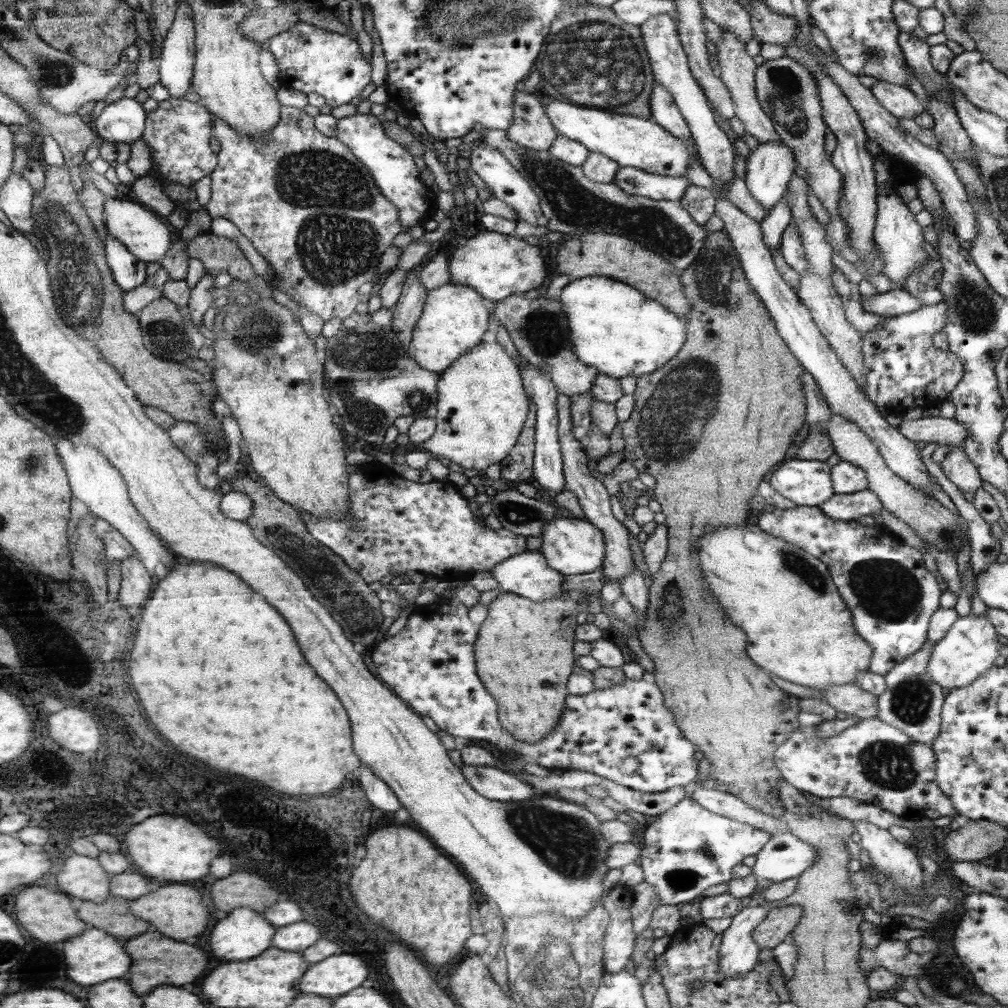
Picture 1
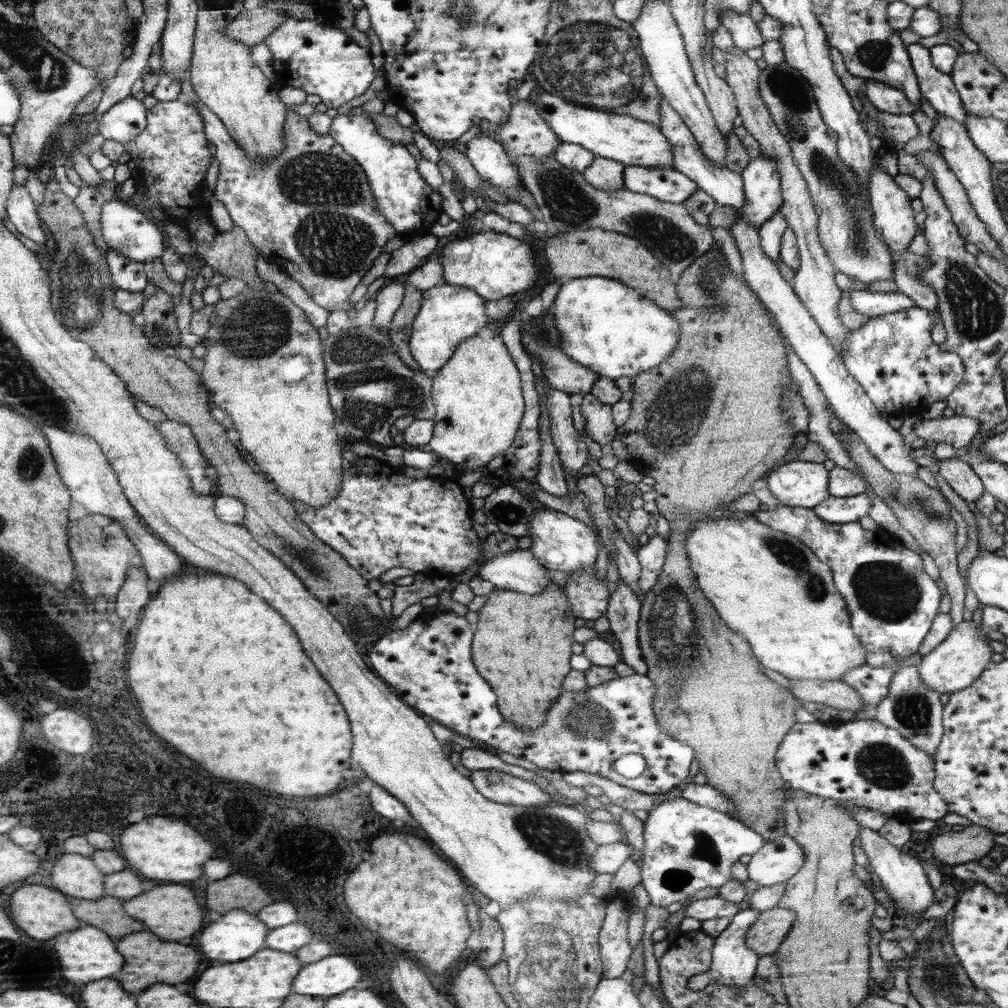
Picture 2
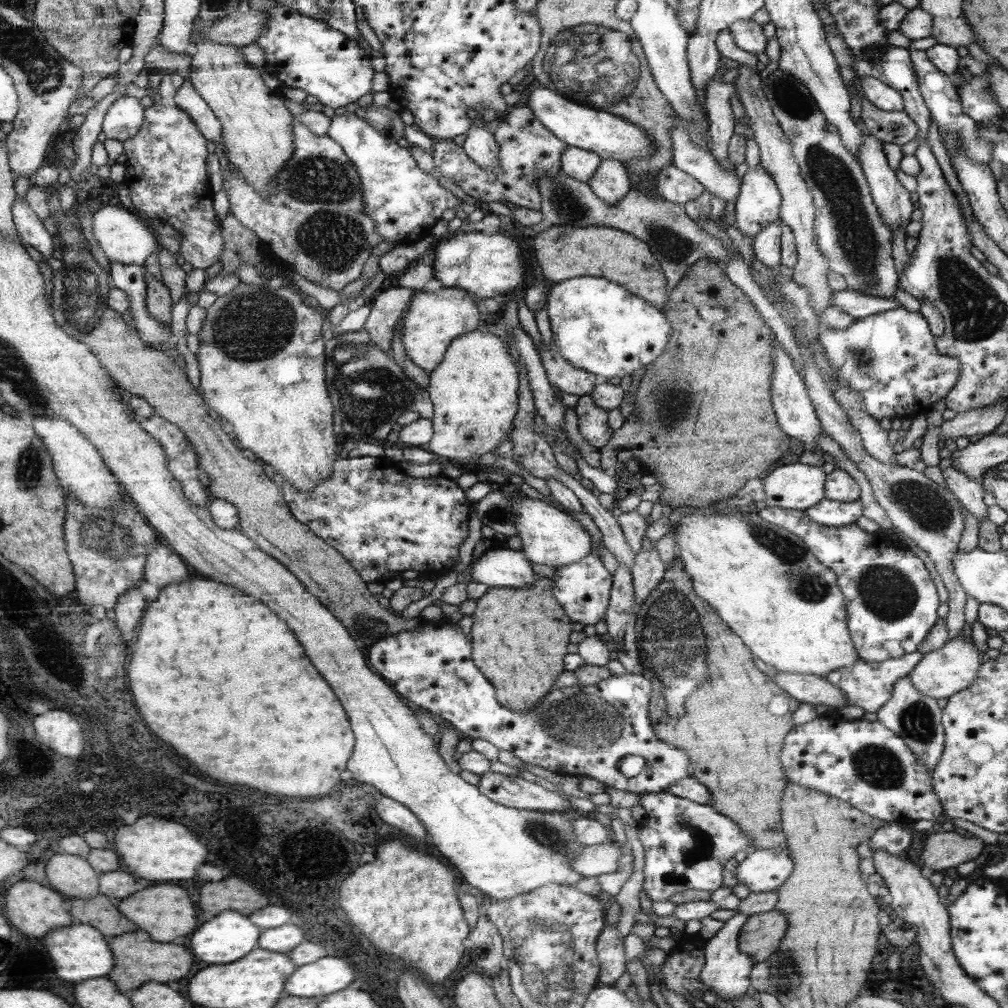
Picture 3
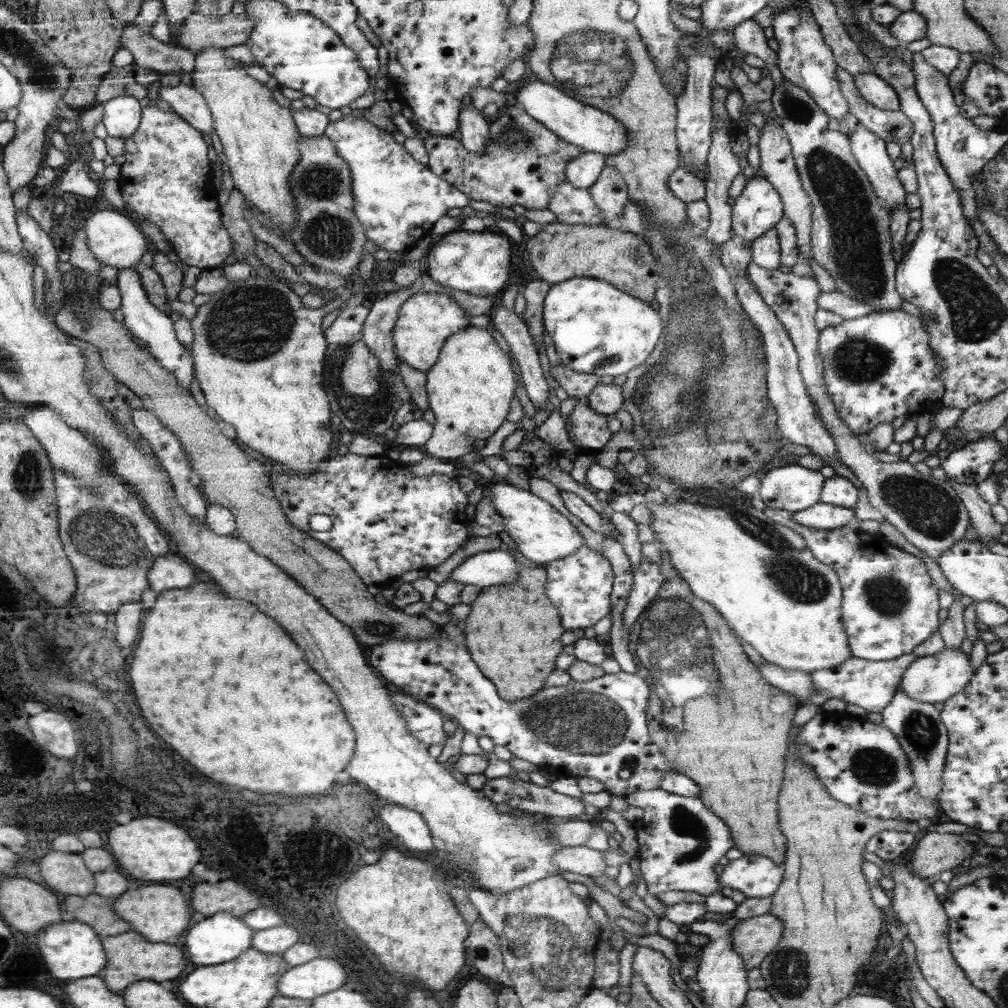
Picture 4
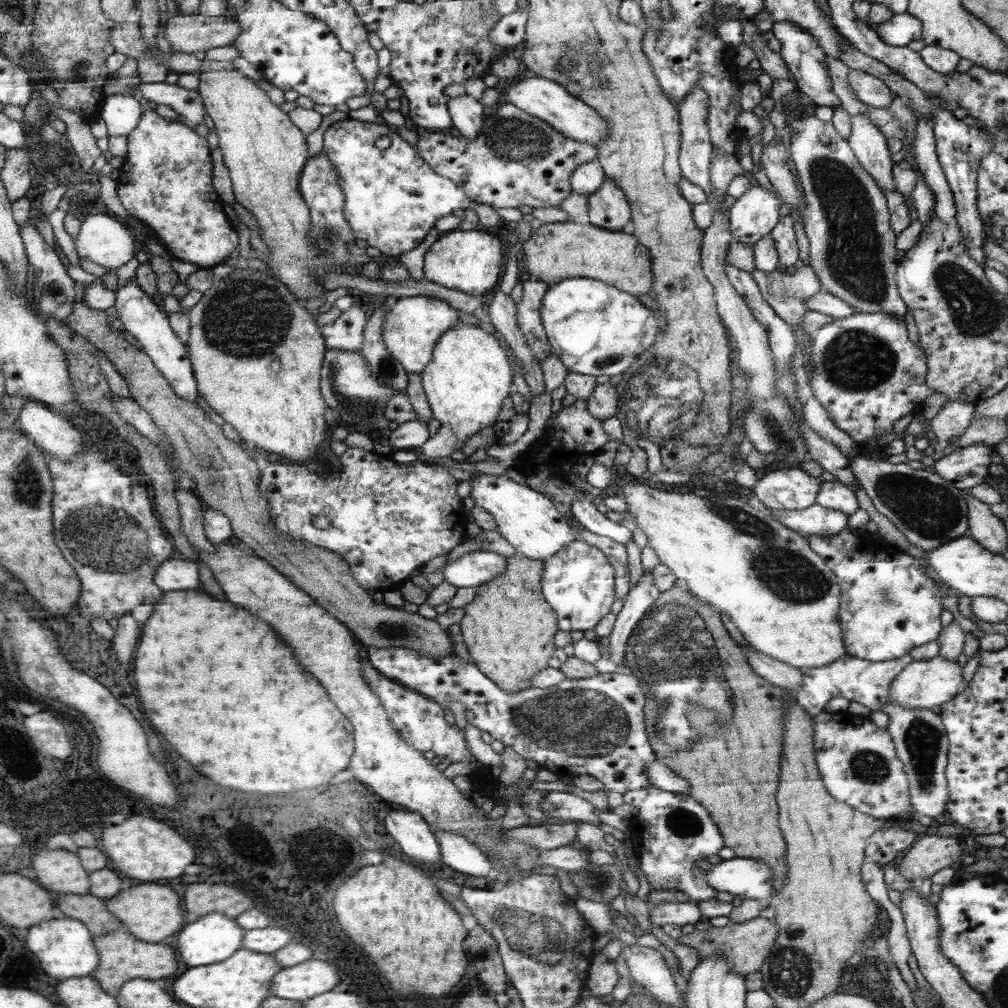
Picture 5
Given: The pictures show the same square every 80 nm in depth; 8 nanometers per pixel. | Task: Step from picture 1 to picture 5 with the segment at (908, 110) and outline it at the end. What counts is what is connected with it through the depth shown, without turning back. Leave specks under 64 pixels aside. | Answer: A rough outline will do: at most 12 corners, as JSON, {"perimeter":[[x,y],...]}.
{"perimeter":[[849,72],[856,98],[866,106],[888,109],[895,94],[876,75]]}

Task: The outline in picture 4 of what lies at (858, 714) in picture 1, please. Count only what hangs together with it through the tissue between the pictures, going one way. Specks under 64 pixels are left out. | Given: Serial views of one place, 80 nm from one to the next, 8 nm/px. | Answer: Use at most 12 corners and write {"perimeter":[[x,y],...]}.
{"perimeter":[[769,662],[758,668],[771,685],[801,702],[817,692],[810,673]]}

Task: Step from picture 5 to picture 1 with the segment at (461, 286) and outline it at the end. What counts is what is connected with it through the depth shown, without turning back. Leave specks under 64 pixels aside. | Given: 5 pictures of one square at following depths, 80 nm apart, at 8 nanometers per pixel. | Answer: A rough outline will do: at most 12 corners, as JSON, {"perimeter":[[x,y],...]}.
{"perimeter":[[482,231],[449,262],[488,303],[544,280],[534,241]]}

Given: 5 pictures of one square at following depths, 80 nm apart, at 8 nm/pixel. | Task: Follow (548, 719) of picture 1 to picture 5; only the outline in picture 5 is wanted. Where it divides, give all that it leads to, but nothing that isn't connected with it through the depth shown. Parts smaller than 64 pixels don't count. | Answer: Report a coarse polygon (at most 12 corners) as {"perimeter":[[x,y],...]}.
{"perimeter":[[543,560],[476,588],[460,640],[506,692],[531,687],[560,621]]}

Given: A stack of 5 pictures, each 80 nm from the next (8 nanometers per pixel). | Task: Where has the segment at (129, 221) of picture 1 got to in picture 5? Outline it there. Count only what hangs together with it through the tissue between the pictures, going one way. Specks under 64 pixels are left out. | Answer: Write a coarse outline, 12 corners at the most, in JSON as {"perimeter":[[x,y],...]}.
{"perimeter":[[90,214],[74,240],[77,255],[106,269],[136,256],[126,222]]}

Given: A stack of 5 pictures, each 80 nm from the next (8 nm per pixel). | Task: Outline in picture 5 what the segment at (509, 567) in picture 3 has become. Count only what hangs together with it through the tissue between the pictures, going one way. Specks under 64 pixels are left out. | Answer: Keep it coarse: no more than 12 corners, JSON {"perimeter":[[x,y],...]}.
{"perimeter":[[472,551],[445,565],[456,588],[478,588],[504,574],[507,558]]}

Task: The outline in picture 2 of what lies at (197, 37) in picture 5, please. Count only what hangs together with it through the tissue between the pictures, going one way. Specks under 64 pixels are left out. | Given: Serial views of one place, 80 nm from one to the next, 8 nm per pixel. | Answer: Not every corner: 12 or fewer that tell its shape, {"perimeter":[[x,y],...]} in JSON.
{"perimeter":[[272,8],[245,9],[225,33],[242,44],[266,42],[287,19]]}

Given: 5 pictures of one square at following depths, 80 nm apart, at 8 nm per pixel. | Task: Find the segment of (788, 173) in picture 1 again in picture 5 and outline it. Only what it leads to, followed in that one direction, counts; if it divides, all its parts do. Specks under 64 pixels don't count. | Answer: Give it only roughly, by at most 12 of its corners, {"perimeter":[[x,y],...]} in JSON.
{"perimeter":[[759,183],[729,208],[730,232],[747,245],[772,234],[778,197]]}

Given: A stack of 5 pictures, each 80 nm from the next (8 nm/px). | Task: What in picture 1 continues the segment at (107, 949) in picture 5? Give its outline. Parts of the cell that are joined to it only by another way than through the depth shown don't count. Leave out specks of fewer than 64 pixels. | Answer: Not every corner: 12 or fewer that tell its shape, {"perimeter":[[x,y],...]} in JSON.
{"perimeter":[[162,932],[130,938],[128,980],[140,996],[190,984],[208,954]]}

